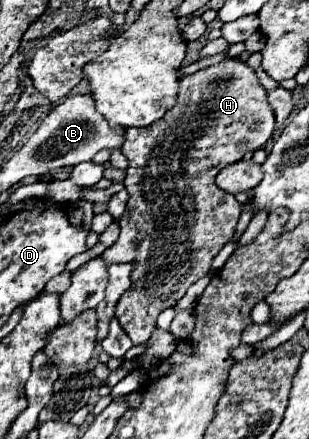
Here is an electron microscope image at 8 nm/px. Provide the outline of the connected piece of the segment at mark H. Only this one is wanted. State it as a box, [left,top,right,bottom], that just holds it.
[102,58,274,346]

